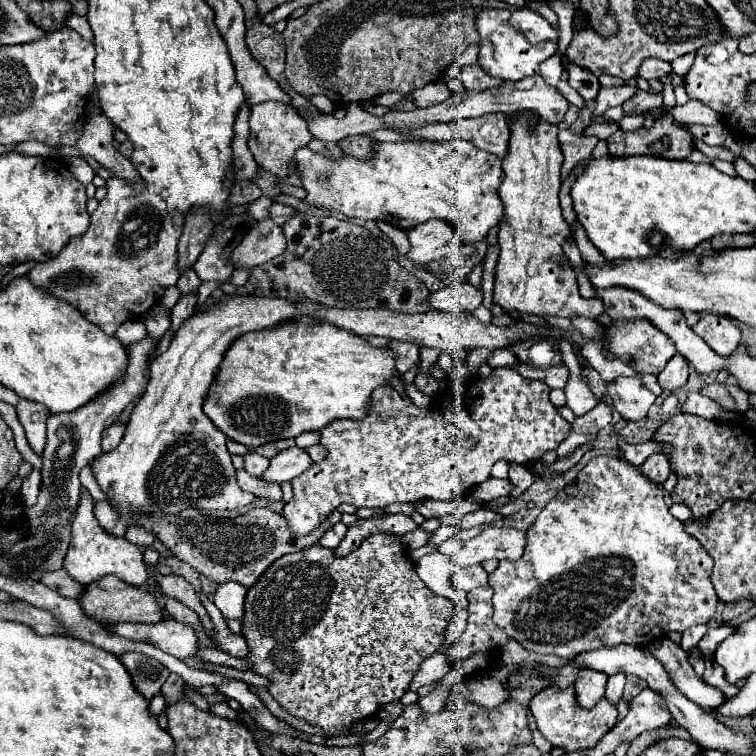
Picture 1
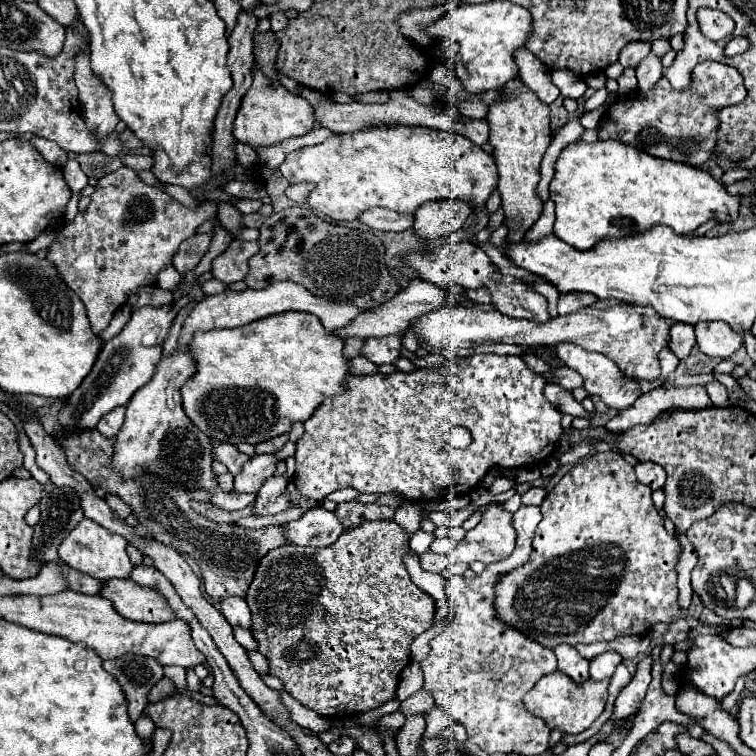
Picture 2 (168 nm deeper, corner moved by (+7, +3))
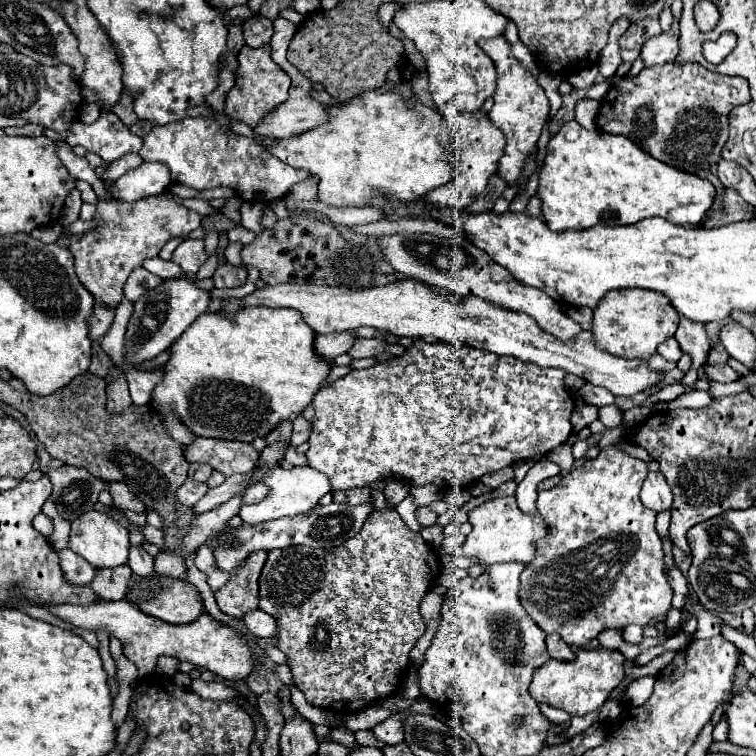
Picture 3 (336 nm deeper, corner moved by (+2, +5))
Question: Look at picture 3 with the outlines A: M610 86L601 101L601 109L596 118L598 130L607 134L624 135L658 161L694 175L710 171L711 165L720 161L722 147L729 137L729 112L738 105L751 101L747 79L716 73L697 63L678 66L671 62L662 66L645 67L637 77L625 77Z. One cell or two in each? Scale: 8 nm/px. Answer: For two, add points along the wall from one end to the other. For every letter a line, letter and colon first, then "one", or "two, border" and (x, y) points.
A: one

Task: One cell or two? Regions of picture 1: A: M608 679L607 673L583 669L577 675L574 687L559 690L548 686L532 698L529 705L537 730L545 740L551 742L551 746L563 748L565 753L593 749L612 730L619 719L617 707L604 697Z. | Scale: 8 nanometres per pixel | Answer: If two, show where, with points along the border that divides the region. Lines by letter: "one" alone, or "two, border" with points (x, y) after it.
A: two, border (574, 687), (575, 699), (582, 707), (593, 707), (603, 696)

